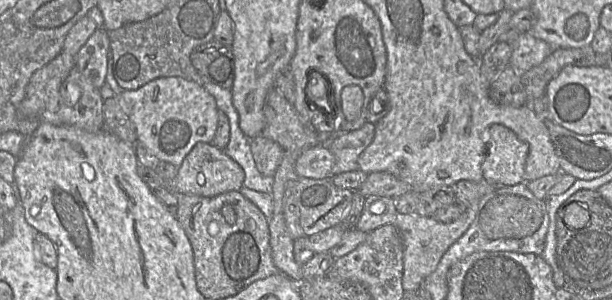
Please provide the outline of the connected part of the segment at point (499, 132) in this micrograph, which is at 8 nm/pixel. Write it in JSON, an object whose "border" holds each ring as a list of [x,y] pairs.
{"border":[[[495,124],[488,129],[483,178],[494,186],[517,185],[524,181],[528,145],[509,128]]]}

